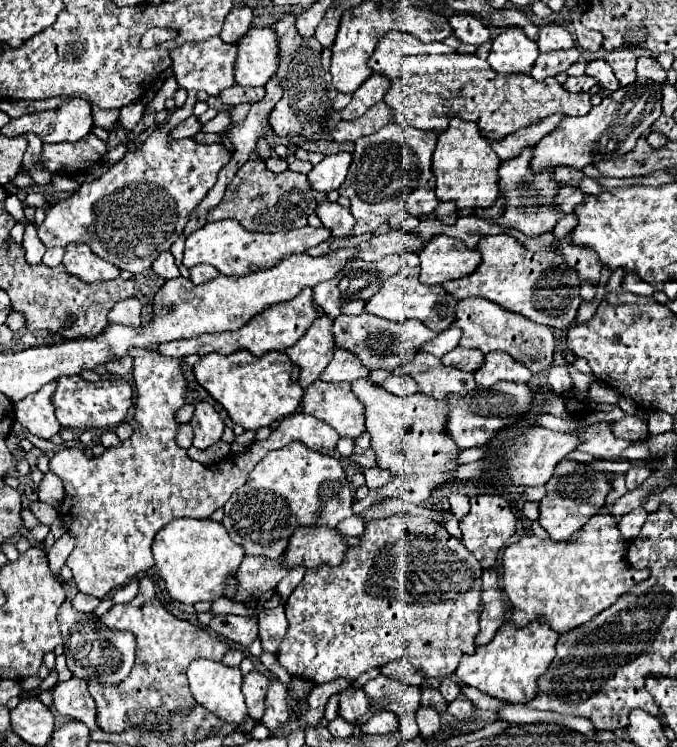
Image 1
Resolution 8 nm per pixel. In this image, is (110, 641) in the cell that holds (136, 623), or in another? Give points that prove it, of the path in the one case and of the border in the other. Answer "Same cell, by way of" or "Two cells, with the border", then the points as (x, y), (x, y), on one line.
Two cells, with the border (127, 677), (130, 675), (135, 664), (137, 644), (135, 636), (130, 631), (116, 632), (108, 630), (108, 627), (100, 622), (99, 617)

